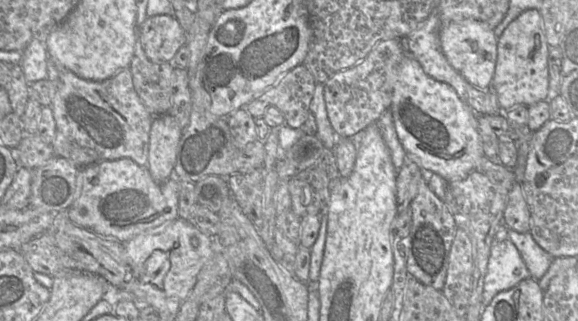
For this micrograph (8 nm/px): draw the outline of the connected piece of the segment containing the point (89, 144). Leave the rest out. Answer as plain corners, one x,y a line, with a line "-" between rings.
48,55
48,80
55,87
51,108
56,122
54,153
79,169
101,161
130,158
147,166
153,116
137,95
130,67
101,82
85,80
59,65

